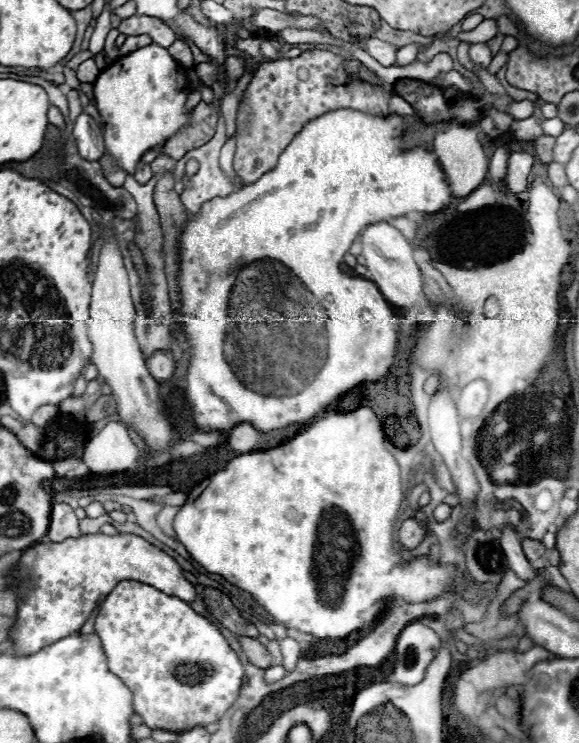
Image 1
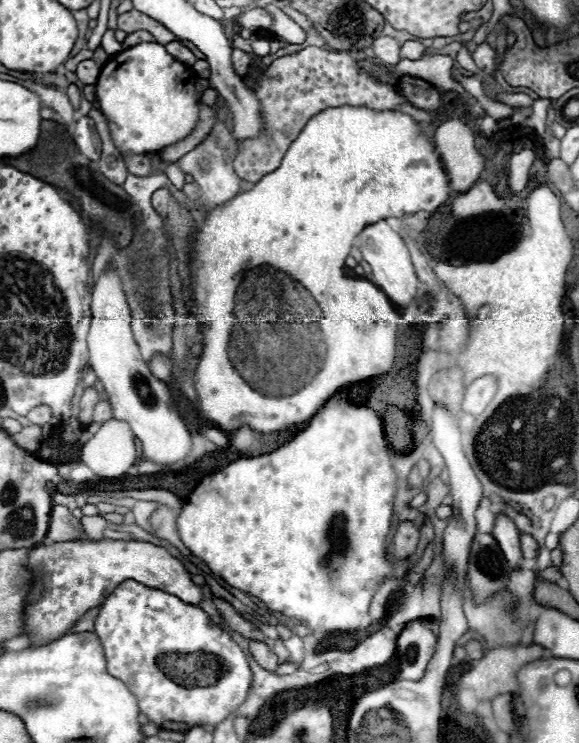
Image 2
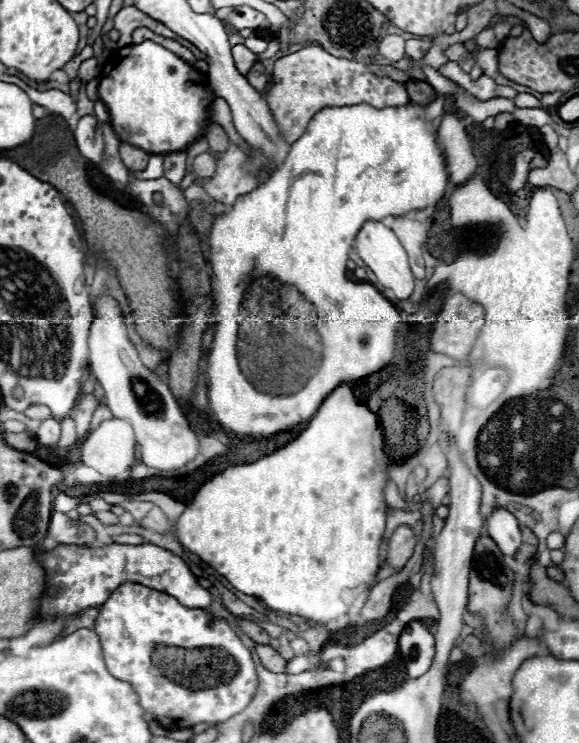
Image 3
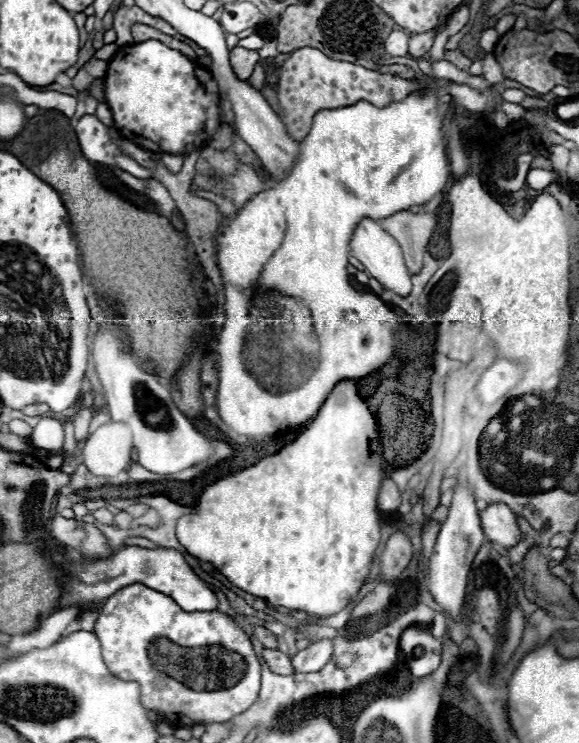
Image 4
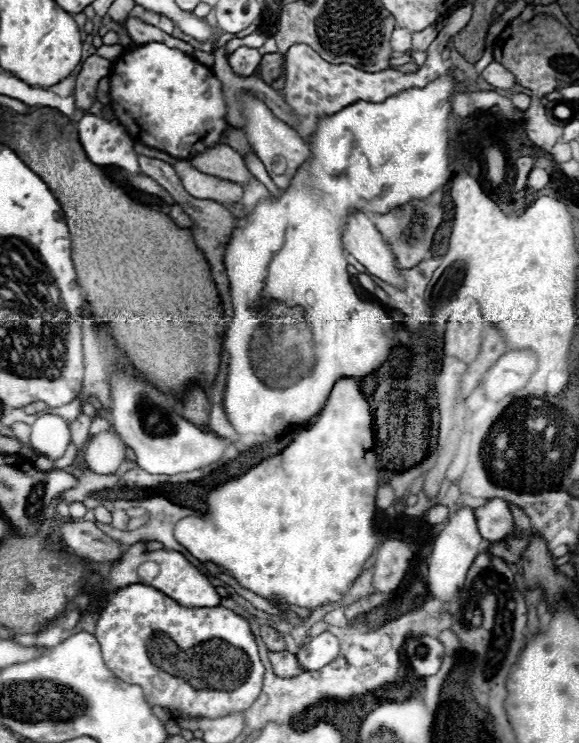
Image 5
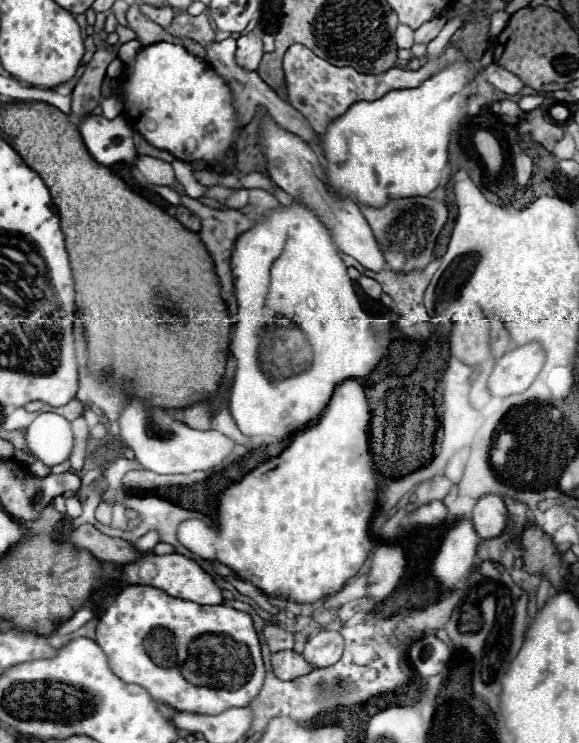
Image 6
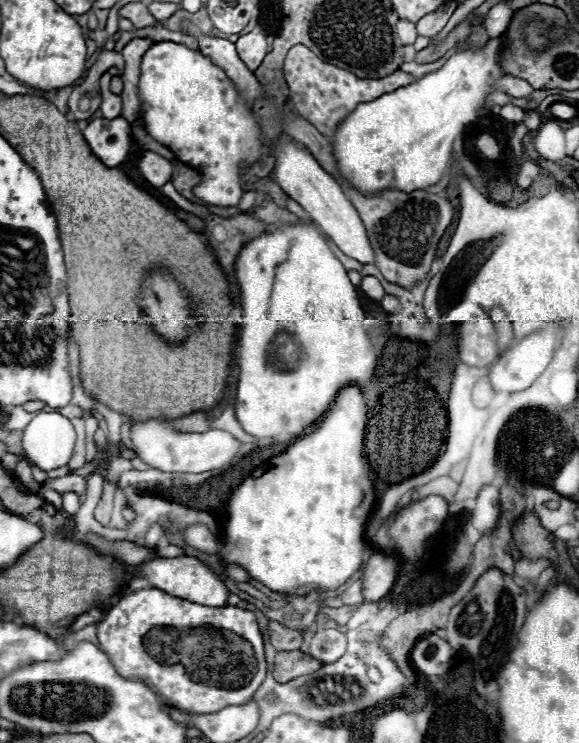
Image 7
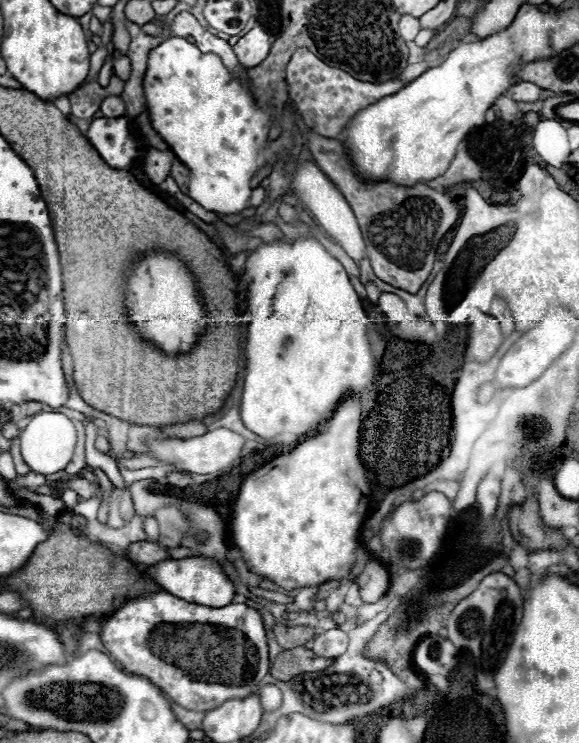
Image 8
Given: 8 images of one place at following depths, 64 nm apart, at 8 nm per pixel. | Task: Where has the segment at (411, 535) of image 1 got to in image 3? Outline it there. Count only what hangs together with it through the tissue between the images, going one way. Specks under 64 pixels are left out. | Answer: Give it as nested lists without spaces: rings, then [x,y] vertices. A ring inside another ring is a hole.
[[[400,526],[388,544],[388,554],[386,554],[386,562],[392,568],[404,568],[404,564],[408,562],[408,558],[412,556],[416,546],[416,536],[412,532],[412,528],[408,526]]]

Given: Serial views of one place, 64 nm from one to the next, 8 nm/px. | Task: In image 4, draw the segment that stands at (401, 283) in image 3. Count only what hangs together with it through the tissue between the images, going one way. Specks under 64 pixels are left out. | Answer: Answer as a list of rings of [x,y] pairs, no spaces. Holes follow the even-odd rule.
[[[364,218],[356,230],[354,236],[350,240],[350,250],[352,254],[366,266],[366,270],[388,290],[392,290],[398,296],[408,296],[412,290],[412,280],[410,280],[410,272],[404,264],[404,256],[402,256],[402,248],[398,246],[398,242],[376,222],[370,218]]]

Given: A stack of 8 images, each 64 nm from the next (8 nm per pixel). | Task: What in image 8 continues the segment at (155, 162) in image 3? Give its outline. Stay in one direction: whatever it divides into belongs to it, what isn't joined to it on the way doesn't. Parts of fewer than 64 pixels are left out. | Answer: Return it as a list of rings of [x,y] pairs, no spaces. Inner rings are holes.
[[[126,118],[94,120],[86,132],[86,138],[112,168],[126,168],[146,152],[142,140],[130,132]]]

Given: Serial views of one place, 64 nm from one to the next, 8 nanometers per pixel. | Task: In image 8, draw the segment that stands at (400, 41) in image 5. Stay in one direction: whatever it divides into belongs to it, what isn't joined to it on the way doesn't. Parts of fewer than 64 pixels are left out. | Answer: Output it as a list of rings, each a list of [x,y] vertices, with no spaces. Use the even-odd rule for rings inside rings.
[[[402,16],[400,22],[398,22],[398,30],[400,30],[400,36],[406,40],[406,42],[412,42],[420,30],[420,24],[418,24],[418,18],[412,18],[412,16]]]

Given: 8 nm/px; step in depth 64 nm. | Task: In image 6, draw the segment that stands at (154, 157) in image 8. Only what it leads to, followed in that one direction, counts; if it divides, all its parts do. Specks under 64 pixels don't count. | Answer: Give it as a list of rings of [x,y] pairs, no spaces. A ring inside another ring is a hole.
[[[138,156],[136,168],[144,174],[144,178],[150,184],[168,186],[168,188],[176,190],[176,178],[174,178],[172,164],[168,164],[164,160],[158,160],[158,158],[152,158],[152,156]]]

